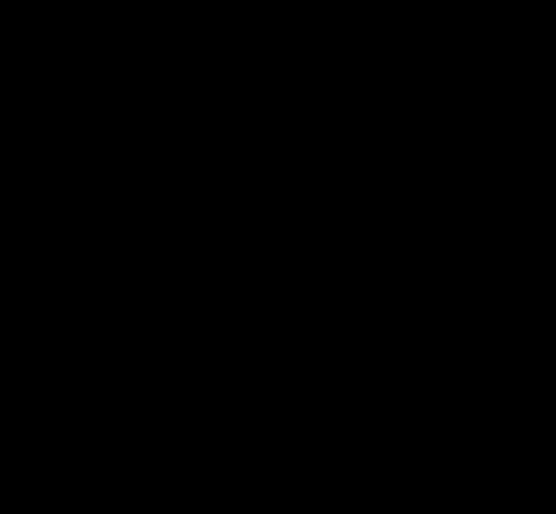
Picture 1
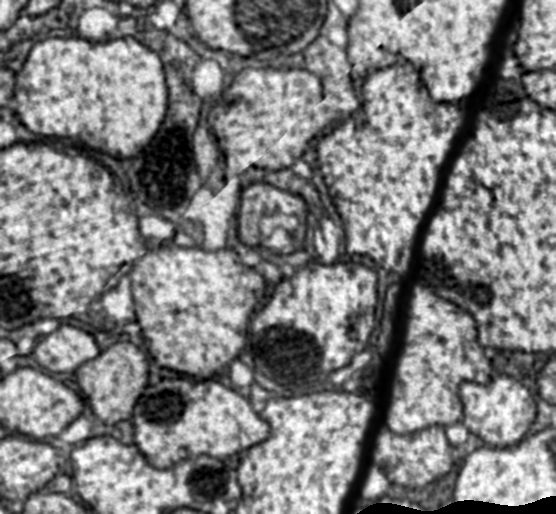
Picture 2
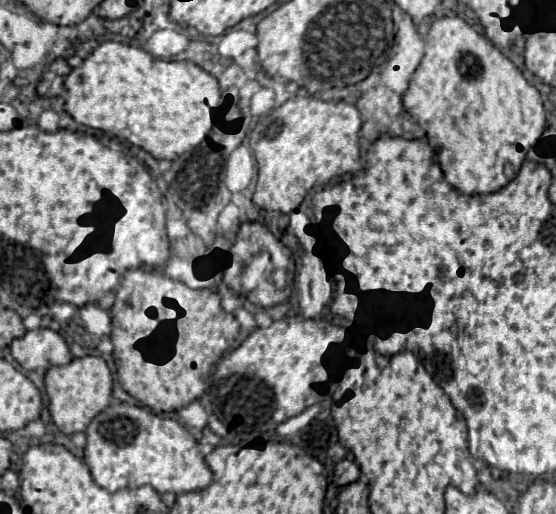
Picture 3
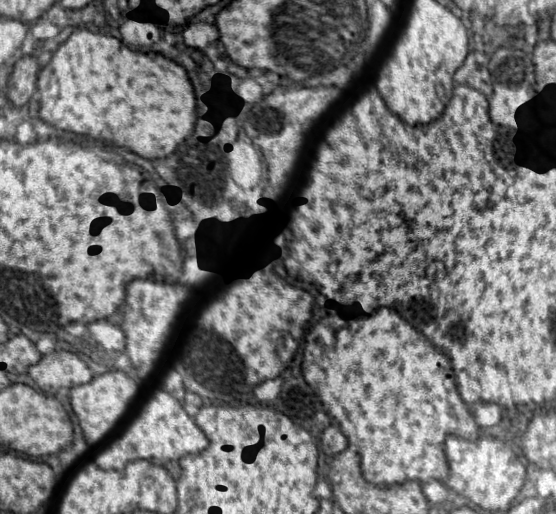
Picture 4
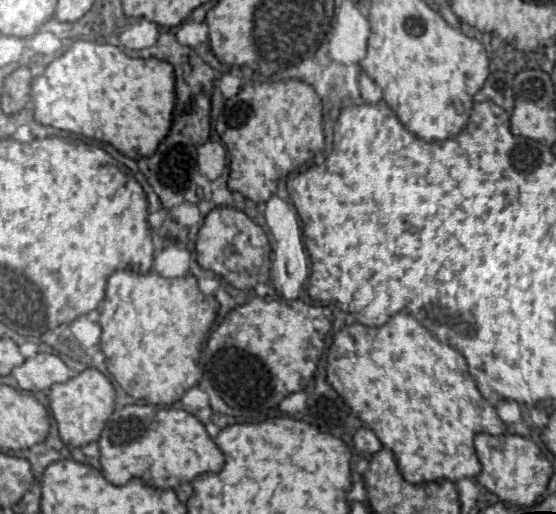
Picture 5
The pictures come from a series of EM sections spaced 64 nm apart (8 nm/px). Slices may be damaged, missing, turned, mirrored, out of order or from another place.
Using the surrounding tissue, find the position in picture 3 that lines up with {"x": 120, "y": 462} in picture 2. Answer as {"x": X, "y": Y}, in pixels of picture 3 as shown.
{"x": 68, "y": 469}

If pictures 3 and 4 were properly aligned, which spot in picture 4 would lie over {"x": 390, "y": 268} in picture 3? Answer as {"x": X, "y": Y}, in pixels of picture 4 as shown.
{"x": 354, "y": 224}

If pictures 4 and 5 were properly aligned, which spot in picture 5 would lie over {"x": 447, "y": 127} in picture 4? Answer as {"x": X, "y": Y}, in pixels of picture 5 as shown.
{"x": 465, "y": 139}

